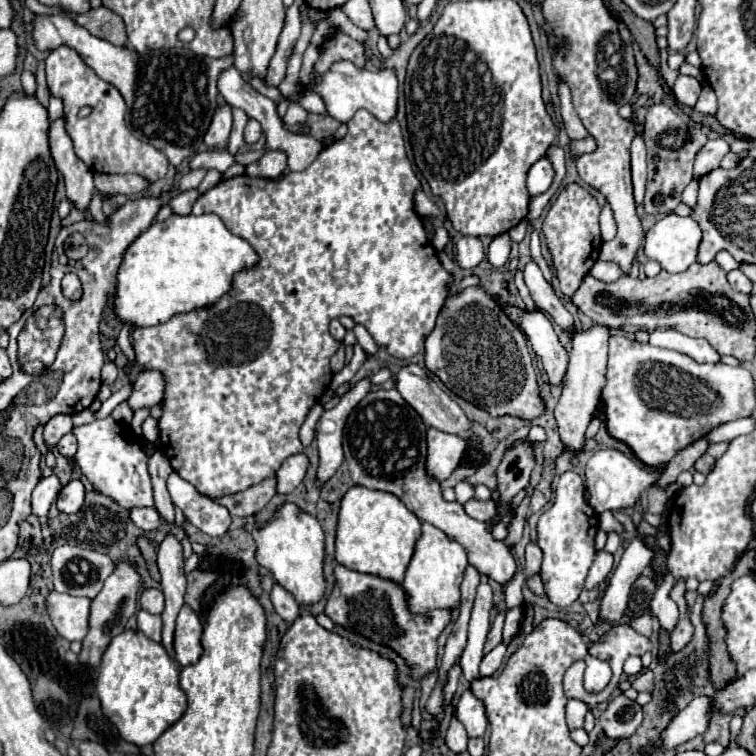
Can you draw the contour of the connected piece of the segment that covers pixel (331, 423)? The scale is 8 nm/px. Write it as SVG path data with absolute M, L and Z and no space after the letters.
M364 378L360 380L352 390L348 390L338 406L334 406L332 410L326 410L322 414L322 418L318 420L316 426L316 444L318 444L318 456L320 456L320 464L316 470L316 480L320 486L324 486L334 472L338 470L338 466L344 460L344 452L342 452L342 430L346 424L348 414L354 410L354 406L370 392L370 380Z

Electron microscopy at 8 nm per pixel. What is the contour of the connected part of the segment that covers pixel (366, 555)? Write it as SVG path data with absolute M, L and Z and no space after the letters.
M352 486L340 502L336 526L336 562L356 572L378 574L382 578L402 582L418 536L420 520L408 512L400 498L388 492Z

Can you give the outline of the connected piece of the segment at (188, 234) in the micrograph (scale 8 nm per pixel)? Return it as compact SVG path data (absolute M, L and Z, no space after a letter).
M216 214L180 216L154 222L124 252L116 272L114 316L132 328L156 326L176 314L212 306L232 286L232 276L258 262L252 246L234 236Z

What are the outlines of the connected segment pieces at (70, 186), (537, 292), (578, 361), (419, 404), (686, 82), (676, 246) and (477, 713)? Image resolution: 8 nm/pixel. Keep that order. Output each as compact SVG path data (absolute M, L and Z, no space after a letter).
M64 116L50 124L50 150L52 150L52 158L56 162L56 168L64 176L68 200L76 208L88 210L88 202L90 202L92 194L96 192L94 176L92 176L92 170L76 156L72 140L66 132Z
M528 262L526 268L524 268L524 280L526 280L526 286L532 294L532 300L536 302L536 306L540 310L546 310L570 336L576 332L574 328L574 318L570 316L570 312L562 306L560 298L556 296L554 288L544 280L540 268L536 262Z
M594 324L590 330L576 332L572 338L570 364L568 364L566 380L562 386L562 396L560 396L560 402L556 404L554 416L556 416L558 428L560 428L560 438L562 438L564 446L568 446L576 454L582 450L582 446L586 442L584 432L600 402L600 390L604 386L606 360L608 360L608 338L610 338L610 328L604 328L600 324Z
M418 364L402 366L402 368L396 372L394 382L396 382L396 390L400 392L400 396L420 414L420 418L424 420L426 426L432 426L432 428L438 428L438 430L444 430L444 432L450 432L450 434L458 434L458 436L462 436L462 438L472 440L470 420L466 418L466 414L464 414L462 408L426 374L424 368L420 368Z
M678 76L676 84L672 88L676 100L680 104L684 104L684 106L690 106L690 108L694 108L696 100L700 96L700 90L702 90L700 82L696 78L692 78L692 76Z
M670 212L646 232L644 254L656 260L666 272L684 272L696 262L700 240L702 232L692 216Z
M466 690L456 706L456 718L464 724L468 738L478 738L484 734L486 726L488 726L488 718L484 714L484 704L474 698L474 694L470 690Z

